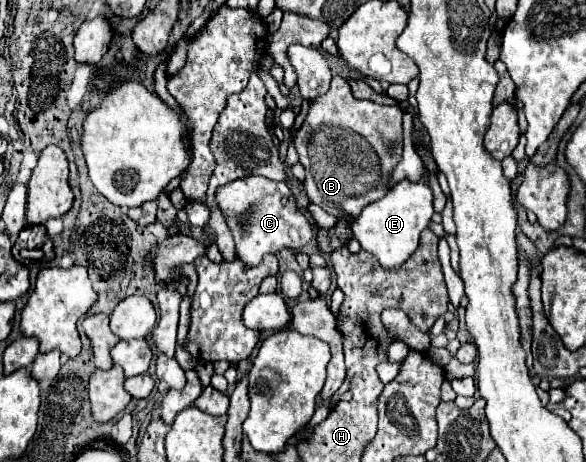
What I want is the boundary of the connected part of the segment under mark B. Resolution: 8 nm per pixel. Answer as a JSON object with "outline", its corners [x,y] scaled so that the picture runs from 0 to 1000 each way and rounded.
{"outline":[[[572,165],[565,173],[561,199],[551,212],[538,212],[531,221],[527,247],[517,273],[510,277],[503,303],[510,351],[520,359],[517,403],[524,429],[572,472],[609,468],[626,442],[654,429],[667,407],[667,377],[688,333],[684,255],[688,255],[688,238],[677,225],[664,229],[664,225],[640,225],[633,216],[606,216],[596,177]]]}

